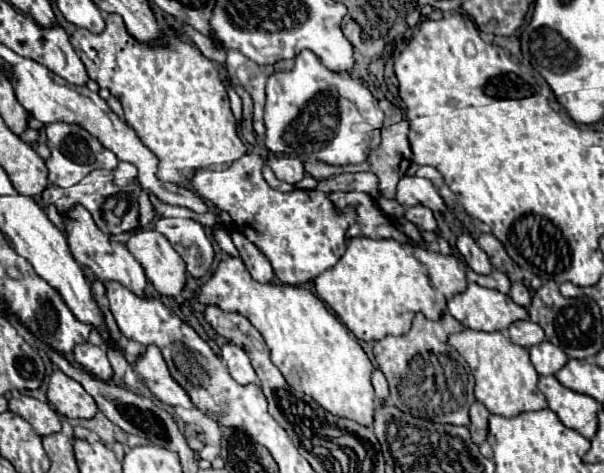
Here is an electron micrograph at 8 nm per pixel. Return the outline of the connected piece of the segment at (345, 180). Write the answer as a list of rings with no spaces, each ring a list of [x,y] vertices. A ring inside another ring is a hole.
[[[366,171],[366,173],[342,173],[336,177],[330,177],[330,179],[318,181],[316,189],[326,193],[326,195],[332,195],[336,191],[360,191],[360,193],[368,193],[374,199],[374,203],[378,203],[378,195],[380,195],[378,177],[370,171]]]

